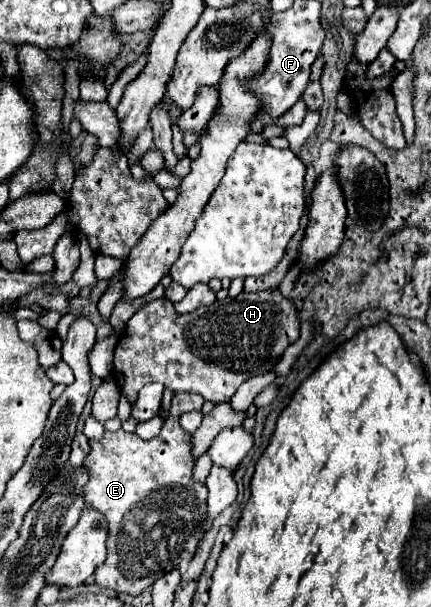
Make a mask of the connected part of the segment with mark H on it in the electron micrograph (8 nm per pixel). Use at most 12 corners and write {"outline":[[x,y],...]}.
{"outline":[[277,288],[129,320],[111,376],[229,402],[299,338]]}

